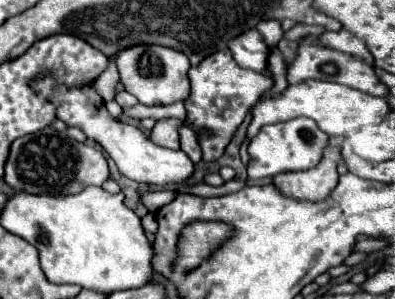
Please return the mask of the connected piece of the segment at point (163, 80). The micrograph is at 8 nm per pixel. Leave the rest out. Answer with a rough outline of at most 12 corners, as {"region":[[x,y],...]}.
{"region":[[135,46],[115,60],[125,90],[145,106],[185,102],[189,60]]}

